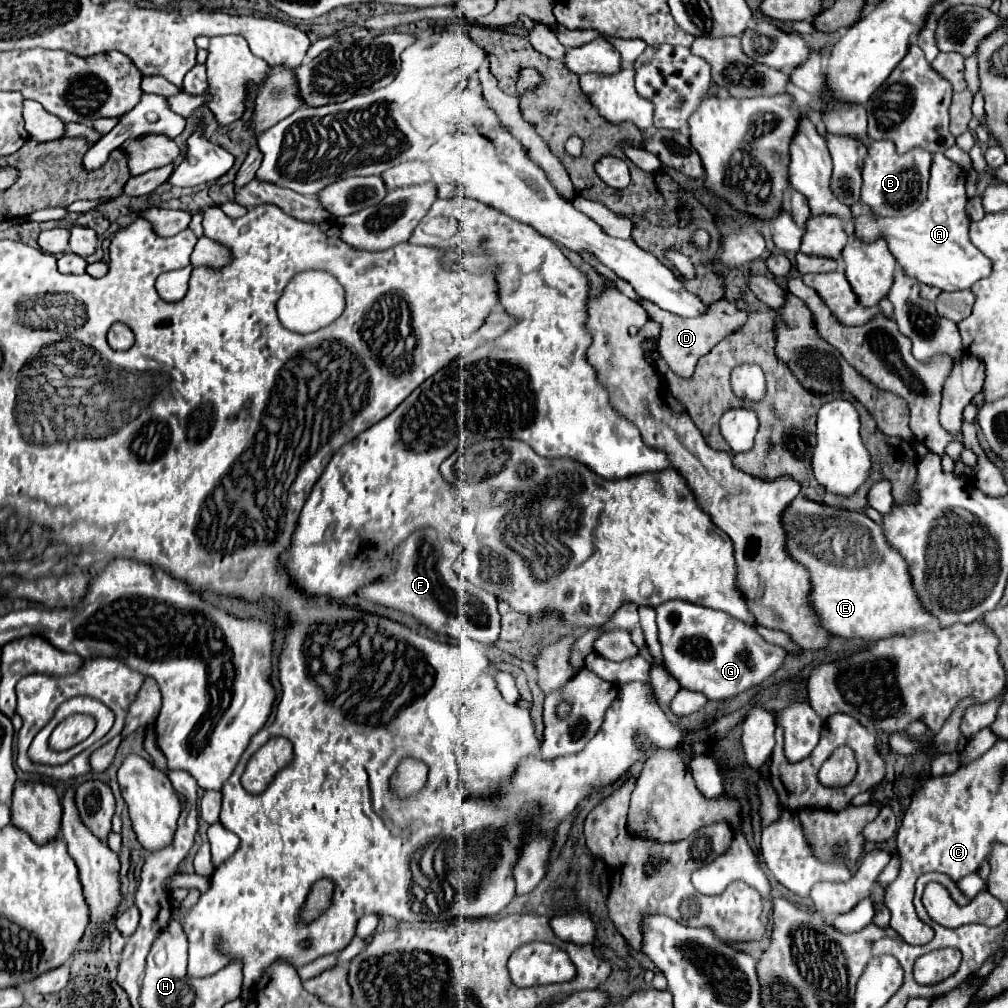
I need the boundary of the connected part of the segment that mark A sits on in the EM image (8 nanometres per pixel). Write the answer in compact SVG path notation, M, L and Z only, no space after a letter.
M938 152L934 154L928 198L924 200L924 204L920 204L912 214L900 218L880 218L864 214L856 220L856 236L864 242L872 242L884 236L898 266L922 284L930 284L948 292L966 290L992 272L992 262L968 238L970 220L964 210L968 202L964 184L966 172L956 162Z

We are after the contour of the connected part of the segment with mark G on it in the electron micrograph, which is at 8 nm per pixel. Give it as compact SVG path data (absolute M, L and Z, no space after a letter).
M670 600L660 604L656 614L664 668L676 678L680 688L700 692L710 700L734 698L758 686L784 664L784 648L768 644L752 626L746 626L726 612L684 600Z

